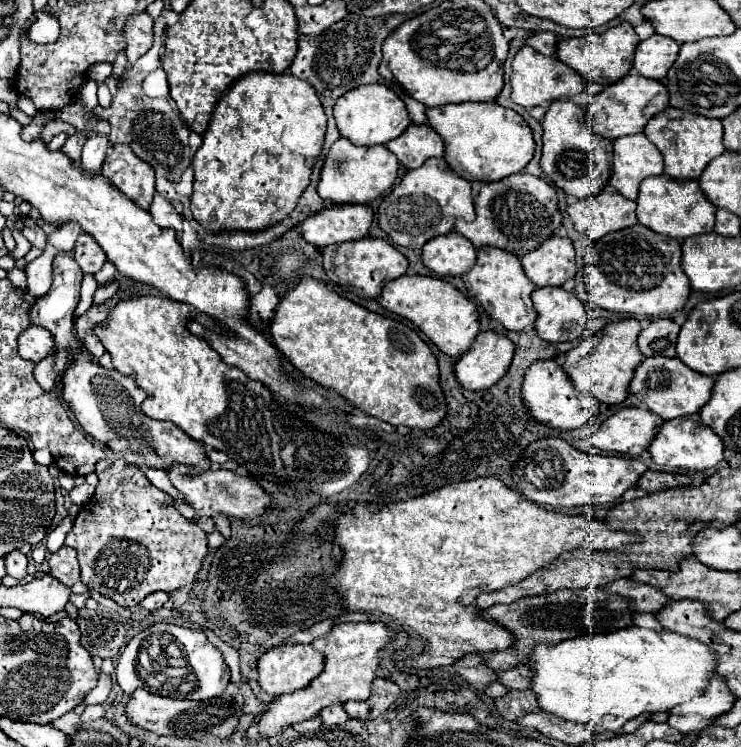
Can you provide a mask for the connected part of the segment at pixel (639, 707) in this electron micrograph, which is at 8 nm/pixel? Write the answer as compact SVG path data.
M633 625L607 635L581 635L557 645L537 645L529 669L535 673L531 689L537 693L539 707L543 711L567 721L593 723L609 731L617 731L641 713L665 713L675 705L701 697L709 679L717 675L717 661L717 653L697 639L673 631L653 631Z

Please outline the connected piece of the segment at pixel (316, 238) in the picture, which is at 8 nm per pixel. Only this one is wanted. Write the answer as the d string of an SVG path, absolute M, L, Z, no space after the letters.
M325 205L323 211L307 217L301 227L305 241L323 249L331 243L365 237L371 221L373 211L369 205Z

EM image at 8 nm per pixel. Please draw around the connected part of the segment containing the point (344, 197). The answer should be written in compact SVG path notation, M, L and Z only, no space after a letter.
M339 137L323 159L317 193L331 203L371 203L395 183L397 165L397 157L385 145L361 147Z

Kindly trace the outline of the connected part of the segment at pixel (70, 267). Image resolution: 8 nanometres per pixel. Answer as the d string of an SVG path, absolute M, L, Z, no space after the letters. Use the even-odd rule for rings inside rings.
M71 253L57 255L55 263L53 263L53 285L51 285L51 289L49 289L47 295L39 297L31 307L31 313L29 313L31 323L41 325L41 327L51 331L51 335L55 337L55 345L57 345L55 351L61 351L61 349L75 351L75 347L77 347L77 339L75 339L75 333L73 333L73 311L79 303L81 279L83 279L83 271L75 263L73 255Z

